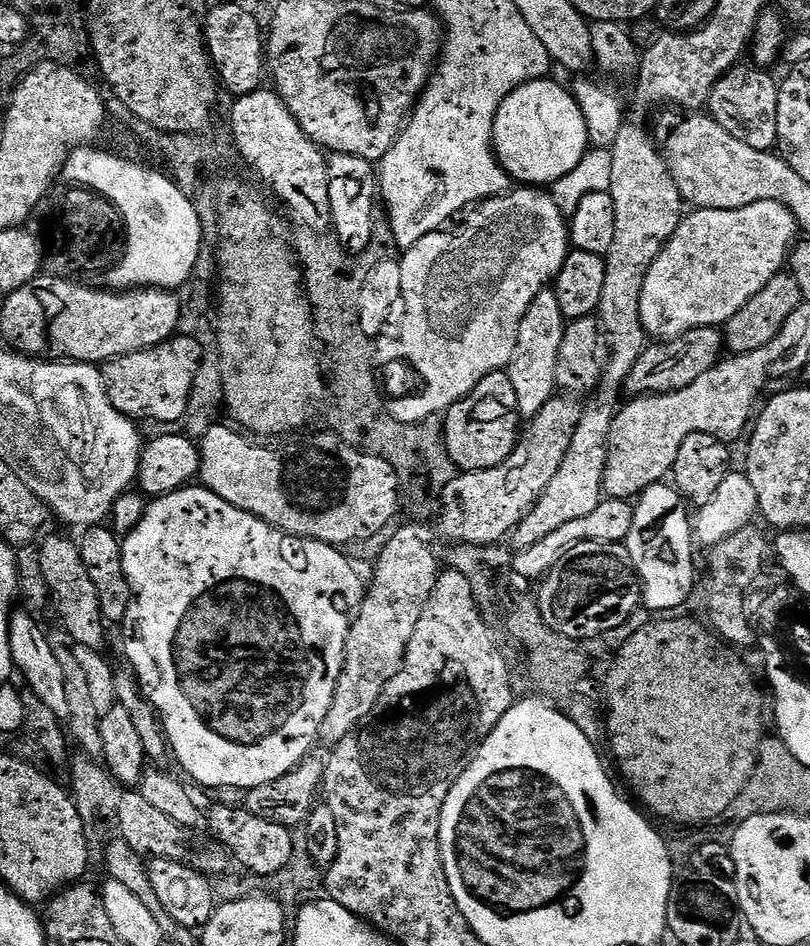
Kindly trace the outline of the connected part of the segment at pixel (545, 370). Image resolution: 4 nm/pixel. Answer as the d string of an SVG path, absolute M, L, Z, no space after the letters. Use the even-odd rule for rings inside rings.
M555 291L539 292L530 302L530 310L522 318L522 326L518 330L518 342L507 366L510 382L514 382L514 394L518 394L518 410L521 417L531 418L557 395L556 371L558 356L562 350L562 338L566 321L562 314L562 306L558 302Z

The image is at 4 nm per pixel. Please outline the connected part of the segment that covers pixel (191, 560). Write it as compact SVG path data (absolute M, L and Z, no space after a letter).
M203 486L179 488L177 492L155 497L144 511L142 522L123 537L122 566L132 591L132 601L122 625L124 652L132 663L131 671L141 693L147 696L159 715L171 755L202 787L247 790L274 782L305 759L312 743L317 743L320 727L332 705L348 641L350 616L340 608L359 609L362 599L362 580L360 584L359 574L340 552L343 551L339 547L323 544L321 540L289 536L254 514L230 506L230 502Z

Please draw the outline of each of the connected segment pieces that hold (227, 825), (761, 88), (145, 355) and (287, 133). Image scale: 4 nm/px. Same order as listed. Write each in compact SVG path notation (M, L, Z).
M220 804L206 816L207 831L228 849L231 859L241 864L245 873L256 876L272 876L282 870L290 862L294 852L292 828L286 824L270 822L266 818L256 816L244 806L231 808L228 804Z
M737 64L718 81L710 94L706 108L712 119L718 122L718 126L734 134L738 142L746 142L746 146L772 150L777 147L780 84L768 73L771 71L749 64Z
M177 334L156 348L147 348L103 365L104 382L112 405L131 420L157 420L161 426L181 421L191 400L196 372L204 358L199 339Z
M259 90L257 92L246 93L244 96L239 97L235 102L236 105L232 108L232 136L236 139L236 148L240 151L240 156L246 163L256 163L256 172L262 179L268 180L268 184L273 188L271 191L274 193L275 199L281 205L288 204L292 210L291 215L295 217L299 223L303 224L305 228L309 228L311 232L318 232L321 234L328 234L332 232L332 207L330 206L330 182L328 181L328 160L325 153L322 151L319 144L312 141L310 137L302 130L302 126L298 124L294 114L285 106L284 99L280 97L275 91Z

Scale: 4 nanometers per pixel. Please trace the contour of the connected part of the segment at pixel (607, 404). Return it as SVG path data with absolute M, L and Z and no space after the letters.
M626 122L621 126L618 138L610 147L614 158L614 171L610 181L608 194L612 196L614 202L614 215L617 219L614 227L614 242L610 246L606 259L606 286L602 286L602 302L598 309L598 320L602 325L602 332L608 335L608 344L612 347L612 353L608 356L608 365L605 363L602 368L602 375L595 389L597 404L593 408L585 407L580 415L578 430L570 442L570 446L564 449L562 466L558 474L554 474L554 482L546 486L546 490L540 495L540 501L536 503L515 532L510 537L510 544L513 549L523 550L533 548L542 538L546 538L554 530L566 526L566 522L574 522L578 518L586 518L586 514L592 513L600 504L602 493L604 492L604 471L606 470L606 458L608 457L608 439L612 429L612 419L616 417L618 409L621 407L620 388L627 385L628 375L634 370L634 362L644 353L646 347L646 333L642 326L642 290L648 277L650 266L662 254L662 250L667 246L668 239L678 230L680 221L686 215L686 202L680 197L678 186L668 164L664 160L663 151L652 141L652 136L640 124Z

